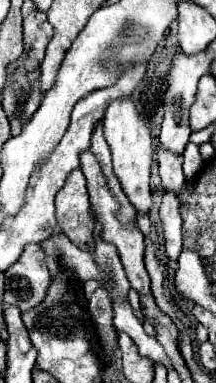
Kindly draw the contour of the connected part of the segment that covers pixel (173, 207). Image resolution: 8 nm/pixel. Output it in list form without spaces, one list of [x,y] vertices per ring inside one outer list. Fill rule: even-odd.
[[[163,195],[163,203],[159,209],[161,223],[163,223],[163,235],[165,235],[165,249],[169,257],[168,266],[176,271],[178,269],[177,257],[183,249],[183,221],[179,213],[179,201],[175,195]]]

